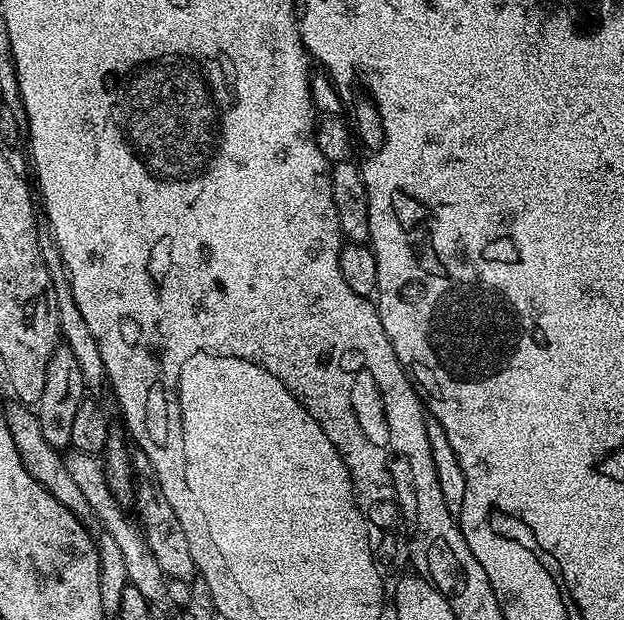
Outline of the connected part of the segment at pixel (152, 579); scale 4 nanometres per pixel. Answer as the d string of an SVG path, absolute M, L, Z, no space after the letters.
M72 449L66 450L63 458L67 465L67 473L71 473L75 485L82 491L83 497L87 497L87 501L91 505L93 519L101 522L100 530L111 533L111 537L115 537L115 542L119 544L119 550L123 552L123 565L127 565L129 586L139 589L139 593L143 593L143 597L147 600L164 600L167 577L163 573L163 569L159 569L159 561L155 561L155 557L151 557L151 549L147 549L138 524L130 516L130 520L125 516L126 508L118 503L116 497L111 493L105 480L105 468L102 460L98 456Z

